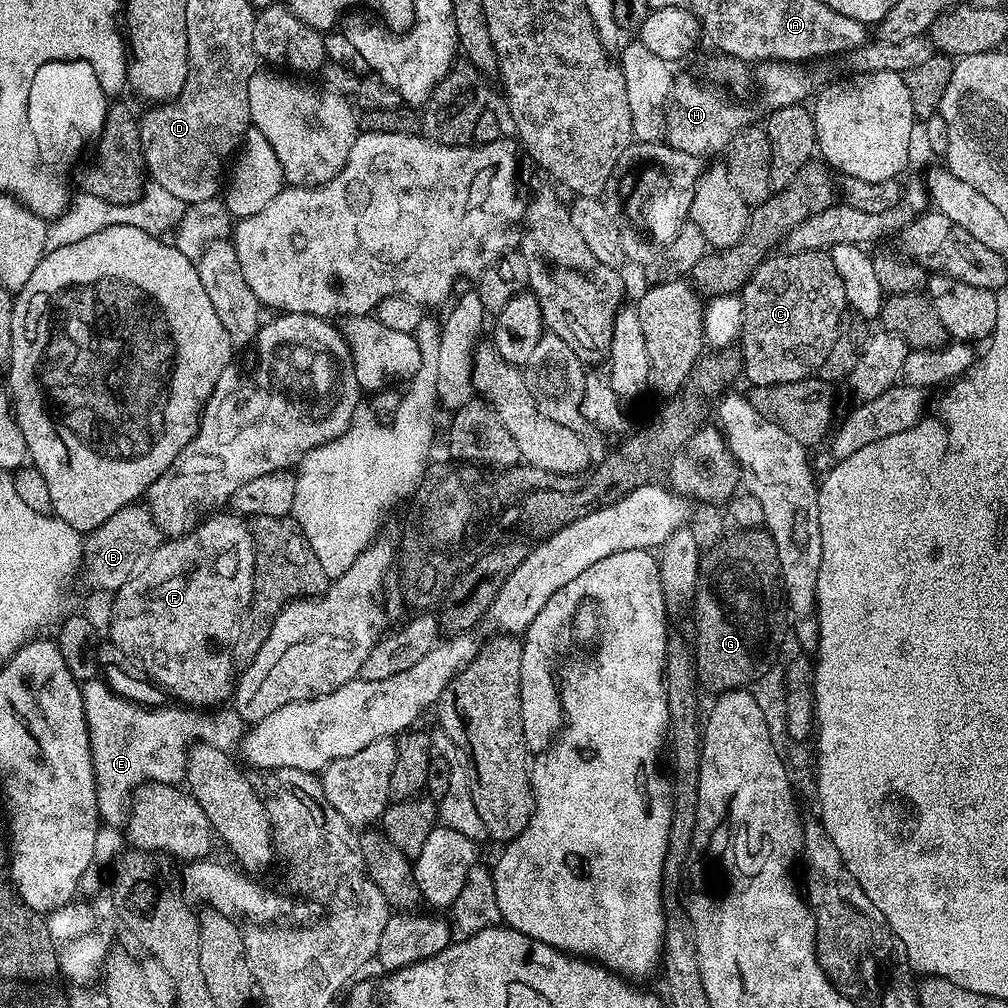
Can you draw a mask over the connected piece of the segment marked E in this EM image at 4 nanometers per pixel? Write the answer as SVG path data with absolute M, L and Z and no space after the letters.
M97 678L95 680L83 681L81 690L82 706L84 707L84 718L86 720L86 726L88 727L88 741L90 742L90 750L92 751L92 765L94 766L94 778L96 779L96 809L99 812L101 821L108 826L121 827L127 819L127 809L130 804L130 797L141 784L173 784L179 785L181 781L185 779L186 769L188 764L188 743L191 740L205 740L208 744L213 744L216 748L232 748L235 749L239 745L240 741L244 738L246 731L246 725L244 719L238 715L234 710L228 710L228 712L220 712L216 717L208 716L212 714L201 715L199 711L189 710L184 706L175 706L176 708L168 708L169 706L141 706L131 700L127 700L125 696L120 696L116 692L112 691L103 679Z

